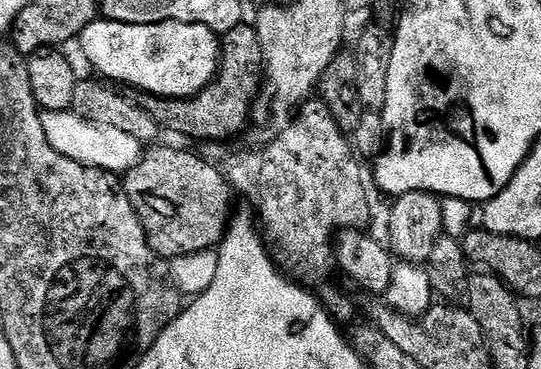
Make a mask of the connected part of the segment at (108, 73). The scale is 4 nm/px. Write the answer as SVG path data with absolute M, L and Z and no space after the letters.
M100 17L81 33L78 46L84 50L85 57L92 62L93 69L100 74L97 76L116 85L125 83L128 87L140 87L136 89L149 95L158 95L161 99L186 99L199 96L201 94L199 91L215 77L216 70L219 72L222 67L222 43L217 32L197 23L166 21L150 25L134 25L115 23L113 19Z

